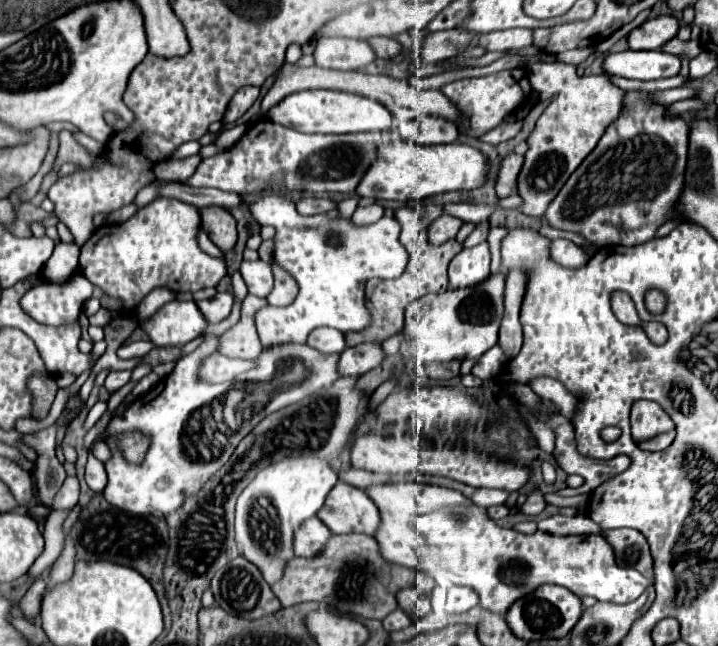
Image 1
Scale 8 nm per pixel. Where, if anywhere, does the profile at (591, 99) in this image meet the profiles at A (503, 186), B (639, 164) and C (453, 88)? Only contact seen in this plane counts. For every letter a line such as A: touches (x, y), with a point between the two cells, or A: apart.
A: touches (519, 173)
B: touches (589, 153)
C: touches (529, 80)

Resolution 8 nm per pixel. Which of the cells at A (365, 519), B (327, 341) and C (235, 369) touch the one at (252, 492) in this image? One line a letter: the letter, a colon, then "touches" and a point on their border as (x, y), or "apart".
A: touches (326, 497)
B: apart
C: apart

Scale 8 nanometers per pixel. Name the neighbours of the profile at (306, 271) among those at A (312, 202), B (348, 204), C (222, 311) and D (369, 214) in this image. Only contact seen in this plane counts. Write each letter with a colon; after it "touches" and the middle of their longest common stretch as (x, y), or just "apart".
A: touches (309, 215)
B: touches (341, 213)
C: apart
D: touches (365, 224)

